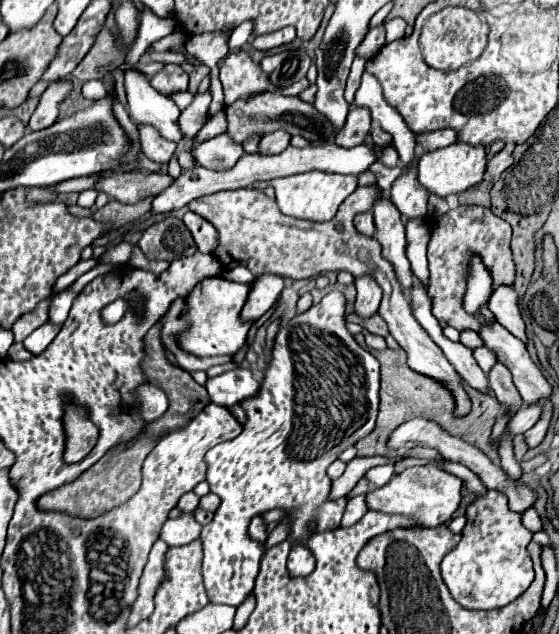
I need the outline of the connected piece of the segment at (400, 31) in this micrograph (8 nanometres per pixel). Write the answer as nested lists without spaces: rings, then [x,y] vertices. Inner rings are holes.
[[[392,18],[392,20],[386,20],[384,22],[384,30],[386,30],[386,42],[394,42],[398,38],[404,36],[404,28],[406,28],[406,22],[402,18]]]

